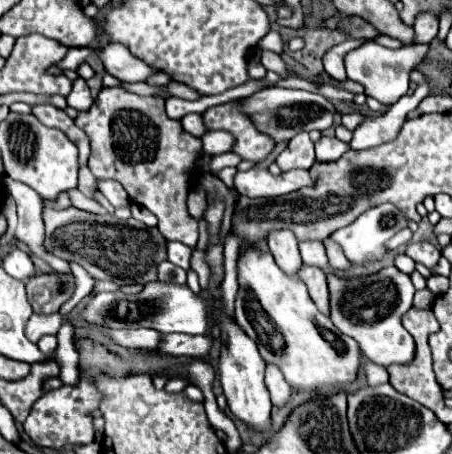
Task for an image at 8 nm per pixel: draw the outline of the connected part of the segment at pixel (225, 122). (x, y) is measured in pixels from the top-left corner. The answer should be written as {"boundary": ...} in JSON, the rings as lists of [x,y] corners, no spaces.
{"boundary":[[[239,100],[209,108],[205,114],[205,126],[209,130],[227,130],[235,136],[235,154],[243,160],[263,162],[273,150],[273,140],[269,136],[257,132],[253,122],[239,110]]]}

